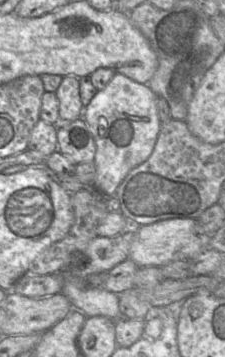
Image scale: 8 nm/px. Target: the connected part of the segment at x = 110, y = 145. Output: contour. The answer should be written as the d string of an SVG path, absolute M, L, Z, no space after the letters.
M115 73L86 107L82 105L82 118L96 144L93 186L106 197L114 196L127 174L151 156L161 128L157 100L158 96L147 84Z

